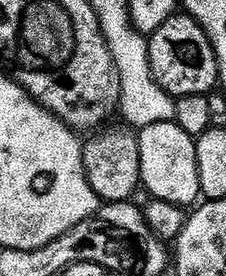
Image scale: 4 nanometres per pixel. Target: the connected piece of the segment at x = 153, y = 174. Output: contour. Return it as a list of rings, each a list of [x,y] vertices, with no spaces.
[[[173,120],[141,129],[138,139],[141,150],[140,181],[143,189],[148,189],[152,198],[166,200],[170,204],[185,208],[195,207],[201,197],[196,138],[184,132]]]

